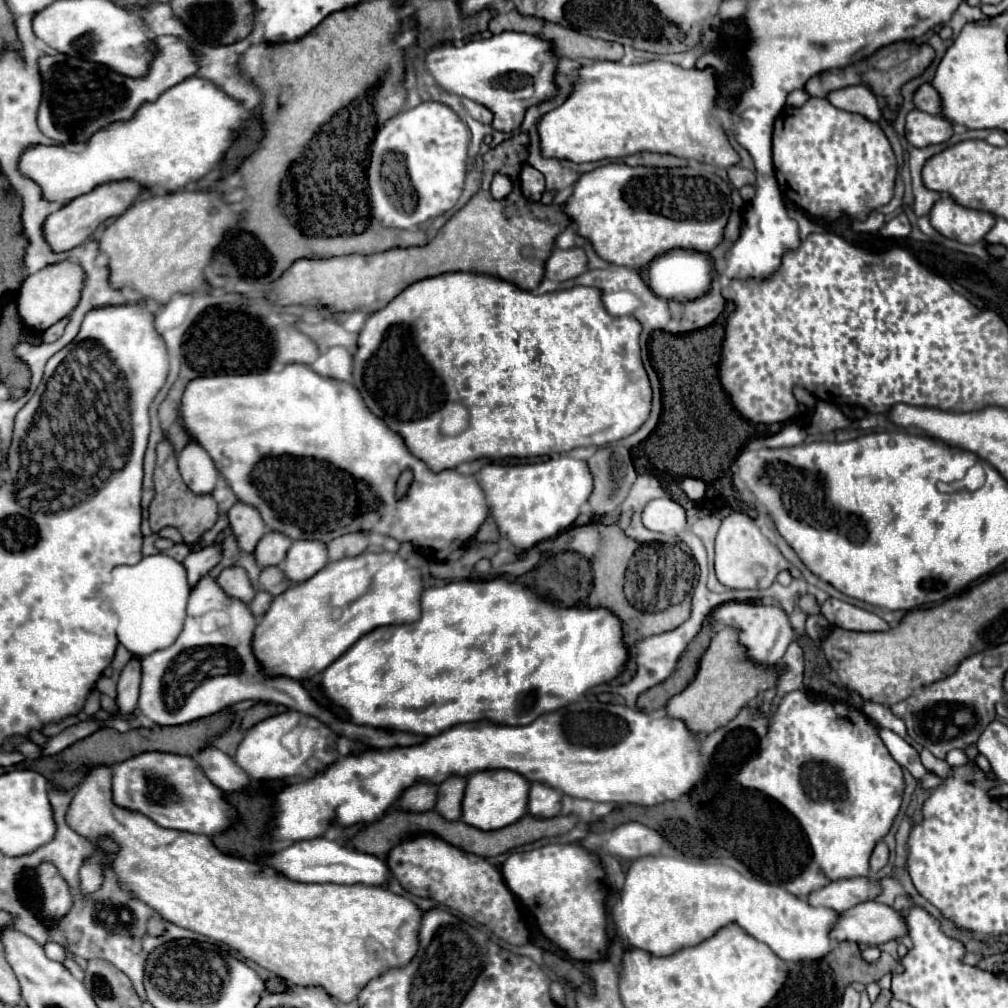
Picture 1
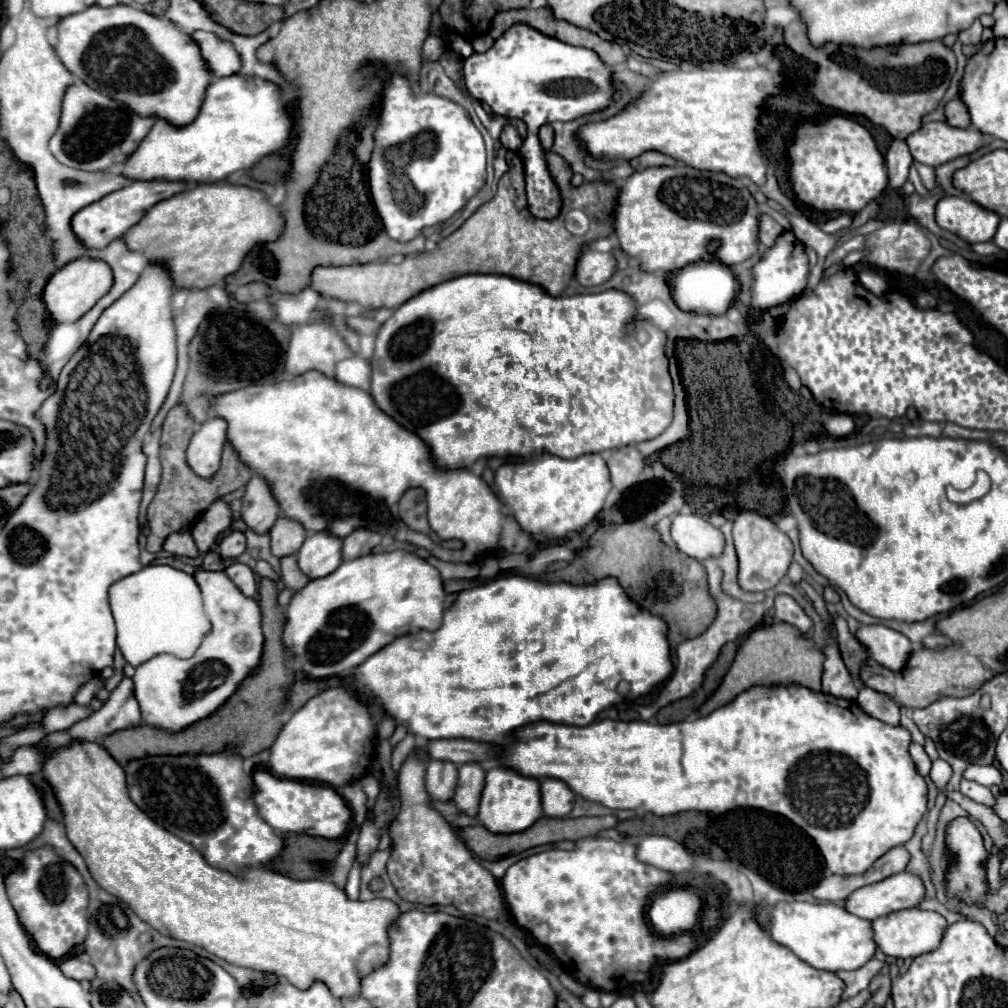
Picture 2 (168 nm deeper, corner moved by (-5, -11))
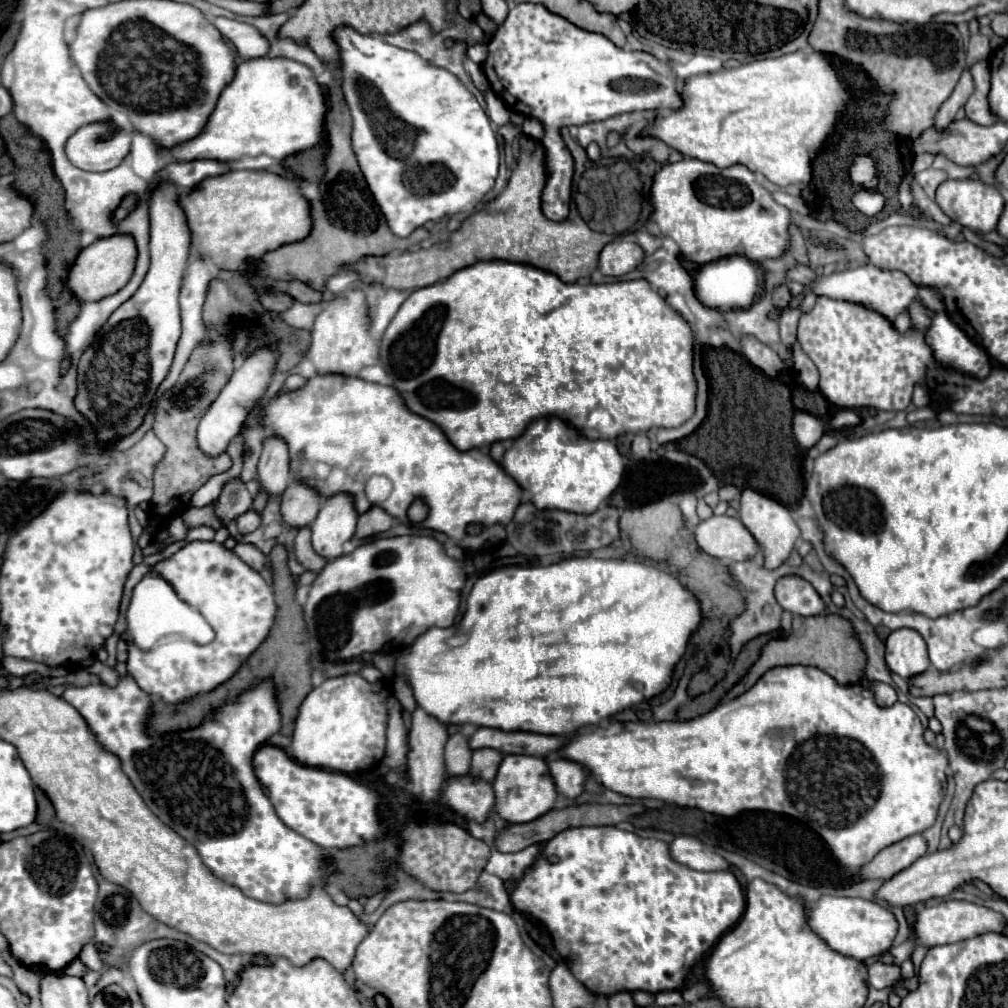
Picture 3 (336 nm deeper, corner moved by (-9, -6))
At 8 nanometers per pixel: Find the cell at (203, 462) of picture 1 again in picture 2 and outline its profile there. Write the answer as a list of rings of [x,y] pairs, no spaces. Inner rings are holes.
[[[210,418],[196,430],[186,452],[186,462],[196,476],[210,480],[218,472],[224,442],[226,422],[222,418]]]

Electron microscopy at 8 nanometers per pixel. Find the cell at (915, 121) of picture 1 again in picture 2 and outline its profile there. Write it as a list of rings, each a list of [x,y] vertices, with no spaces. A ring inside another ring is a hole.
[[[928,122],[906,138],[916,162],[940,166],[962,154],[976,152],[984,142],[974,128],[952,128],[946,122]]]

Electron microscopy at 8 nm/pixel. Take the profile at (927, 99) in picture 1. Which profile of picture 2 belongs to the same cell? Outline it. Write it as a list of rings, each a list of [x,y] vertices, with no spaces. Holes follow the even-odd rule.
[[[954,98],[944,106],[944,114],[946,114],[946,122],[950,126],[958,126],[958,128],[970,128],[970,116],[966,112],[966,106]]]

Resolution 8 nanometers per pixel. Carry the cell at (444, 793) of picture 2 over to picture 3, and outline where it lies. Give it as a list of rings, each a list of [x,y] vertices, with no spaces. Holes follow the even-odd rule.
[[[454,733],[446,743],[444,757],[446,757],[448,775],[466,775],[470,771],[470,759],[472,759],[468,737],[462,733]]]

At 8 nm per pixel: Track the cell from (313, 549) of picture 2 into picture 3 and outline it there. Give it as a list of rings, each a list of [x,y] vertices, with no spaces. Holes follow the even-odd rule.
[[[332,495],[322,503],[312,529],[312,545],[316,553],[326,559],[336,559],[342,555],[342,543],[348,541],[356,531],[358,511],[354,507],[352,495]]]

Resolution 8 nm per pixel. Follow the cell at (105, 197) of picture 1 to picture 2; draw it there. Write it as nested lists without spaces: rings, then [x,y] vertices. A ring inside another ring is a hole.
[[[150,180],[150,182],[130,182],[128,186],[116,190],[116,192],[110,192],[106,194],[104,198],[100,198],[98,202],[78,210],[74,216],[72,216],[72,230],[74,230],[74,236],[88,248],[106,248],[110,242],[118,240],[124,236],[124,232],[128,228],[132,228],[148,208],[152,208],[156,202],[160,200],[166,200],[166,198],[172,198],[174,194],[186,190],[186,182],[156,182],[156,180]]]

